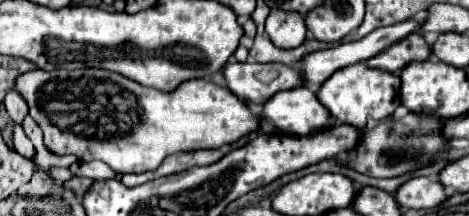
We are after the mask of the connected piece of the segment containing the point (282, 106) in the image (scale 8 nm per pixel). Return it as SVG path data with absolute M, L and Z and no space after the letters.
M296 87L276 93L266 105L262 115L272 119L286 135L312 135L330 125L330 111L318 103L318 97L308 87Z

